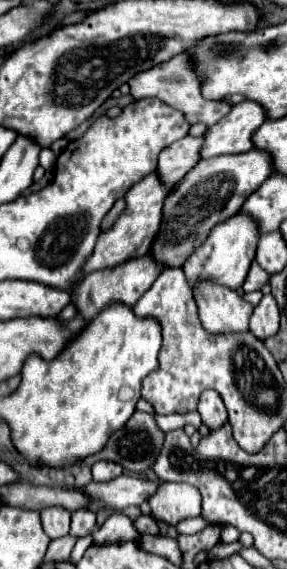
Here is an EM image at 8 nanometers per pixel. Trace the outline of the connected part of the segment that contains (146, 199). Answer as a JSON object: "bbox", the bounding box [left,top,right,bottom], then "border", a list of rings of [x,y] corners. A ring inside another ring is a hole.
{"bbox":[85,172,171,274],"border":[[[151,172],[139,184],[135,184],[125,196],[125,200],[127,200],[125,212],[117,218],[117,222],[113,224],[113,228],[109,232],[101,232],[97,246],[85,264],[85,274],[93,272],[93,270],[101,270],[101,268],[113,268],[113,266],[127,262],[131,258],[147,256],[149,244],[153,244],[153,240],[159,232],[161,206],[165,202],[165,196],[169,196],[169,192],[171,192],[171,188],[161,182],[157,172]]]}

